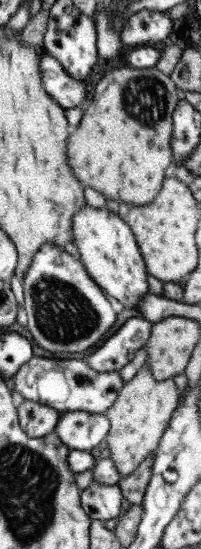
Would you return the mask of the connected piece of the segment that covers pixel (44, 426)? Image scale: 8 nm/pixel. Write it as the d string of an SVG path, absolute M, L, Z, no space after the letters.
M26 400L17 408L20 427L31 438L43 438L56 431L60 413L47 405Z

